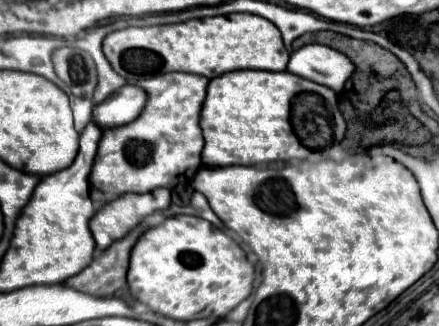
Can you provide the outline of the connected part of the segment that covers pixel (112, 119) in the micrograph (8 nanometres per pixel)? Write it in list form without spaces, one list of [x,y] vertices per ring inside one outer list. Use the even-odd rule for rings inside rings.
[[[124,84],[116,94],[108,96],[102,104],[94,108],[92,118],[100,128],[122,126],[140,116],[146,106],[148,94],[136,84]]]

